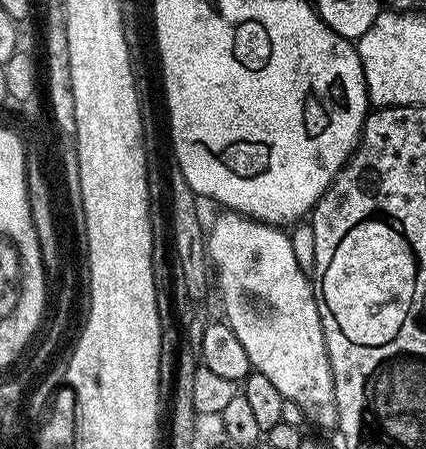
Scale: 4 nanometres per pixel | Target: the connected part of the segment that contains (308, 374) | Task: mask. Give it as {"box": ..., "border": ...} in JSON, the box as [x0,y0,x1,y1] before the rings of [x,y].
{"box":[207,212,338,430],"border":[[[221,212],[221,217],[207,230],[207,260],[214,274],[214,289],[220,292],[224,304],[223,320],[233,329],[235,335],[249,355],[249,363],[255,372],[266,375],[284,400],[298,403],[305,418],[313,421],[320,429],[335,430],[338,425],[338,411],[334,399],[334,379],[330,371],[330,359],[324,342],[322,323],[318,315],[316,290],[309,274],[302,271],[290,247],[290,236],[283,228],[255,221],[243,213]]]}

